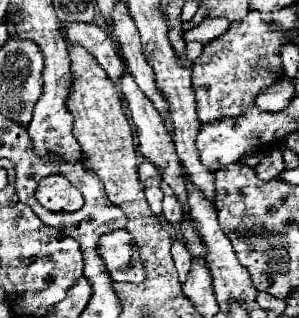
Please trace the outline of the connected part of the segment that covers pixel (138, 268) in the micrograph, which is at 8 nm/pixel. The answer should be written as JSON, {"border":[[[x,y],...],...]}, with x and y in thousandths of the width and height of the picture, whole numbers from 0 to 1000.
{"border":[[[381,723],[321,767],[328,805],[348,818],[355,855],[381,887],[482,887],[482,830],[455,799],[455,767],[421,723]]]}

